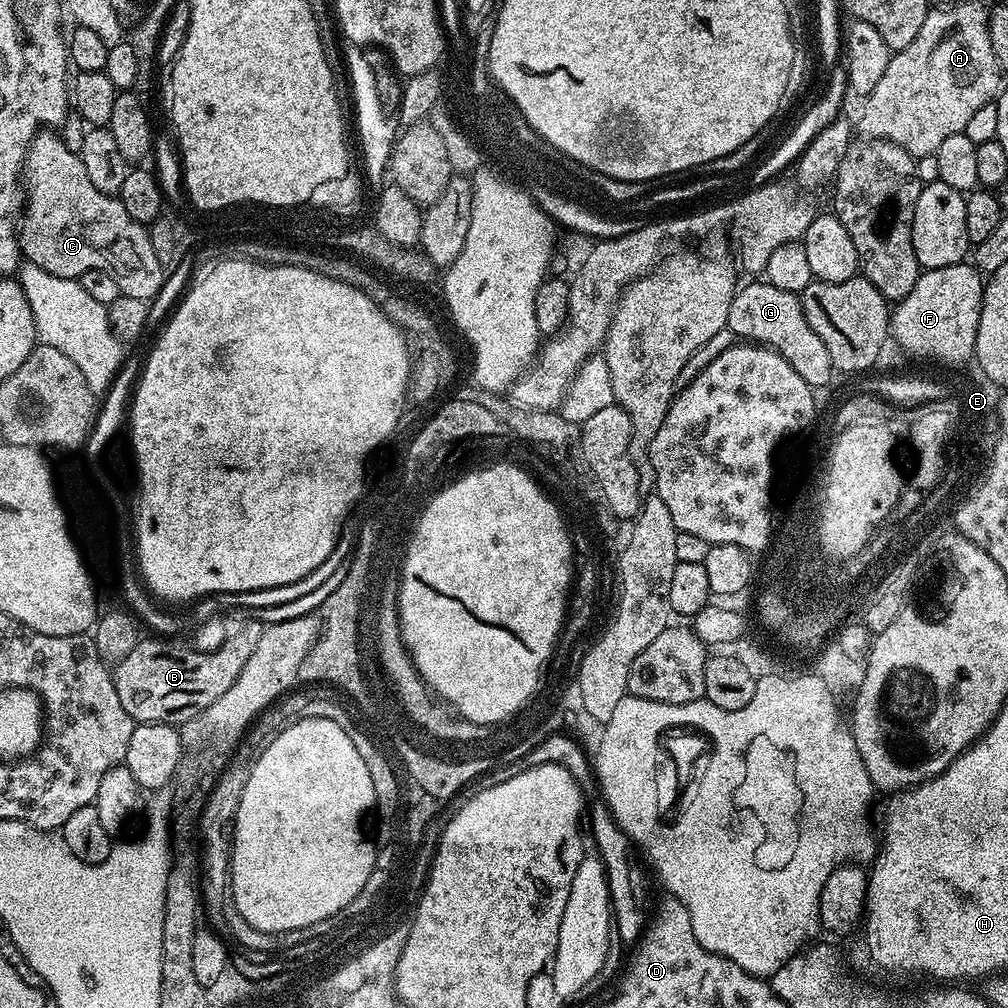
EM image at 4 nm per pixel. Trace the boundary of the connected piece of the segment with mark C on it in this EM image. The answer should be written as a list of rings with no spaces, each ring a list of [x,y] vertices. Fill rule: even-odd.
[[[55,131],[37,132],[24,155],[26,203],[18,220],[23,259],[50,274],[58,274],[58,278],[71,280],[86,274],[86,270],[106,270],[118,282],[120,295],[152,302],[164,284],[166,270],[154,255],[154,246],[150,246],[148,228],[126,214],[120,199],[96,189],[79,155],[52,132]]]

